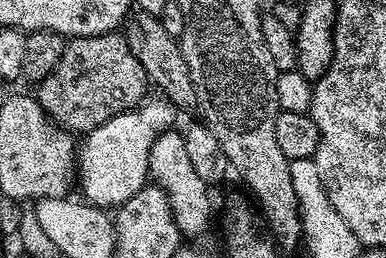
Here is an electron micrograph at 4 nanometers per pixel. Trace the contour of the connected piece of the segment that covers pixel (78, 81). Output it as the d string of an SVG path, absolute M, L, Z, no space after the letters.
M121 31L99 36L76 36L67 43L60 62L43 80L37 81L36 99L59 128L85 134L104 122L143 103L148 81L144 66L128 50Z

